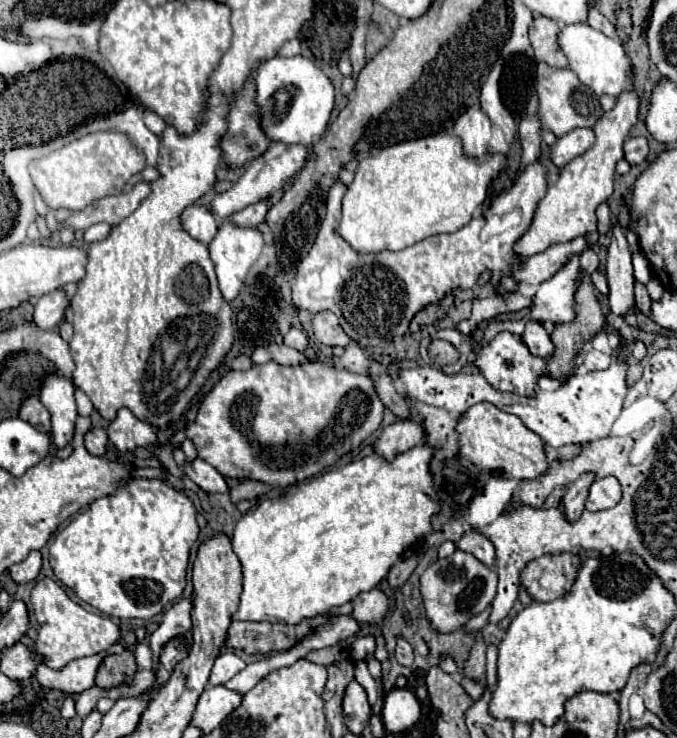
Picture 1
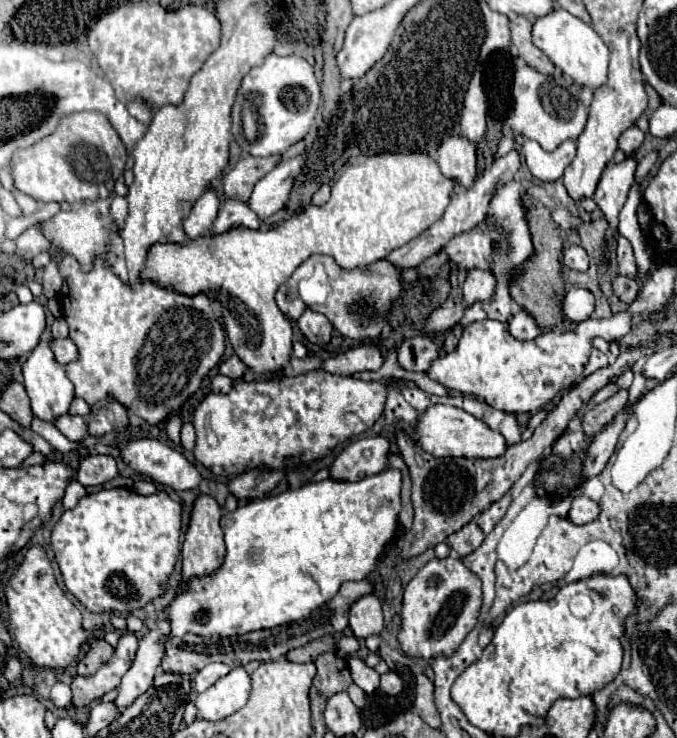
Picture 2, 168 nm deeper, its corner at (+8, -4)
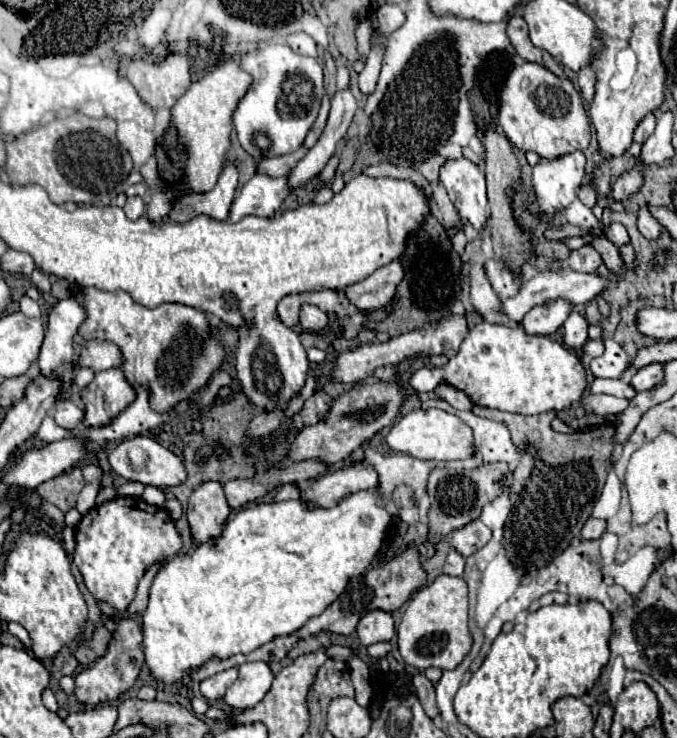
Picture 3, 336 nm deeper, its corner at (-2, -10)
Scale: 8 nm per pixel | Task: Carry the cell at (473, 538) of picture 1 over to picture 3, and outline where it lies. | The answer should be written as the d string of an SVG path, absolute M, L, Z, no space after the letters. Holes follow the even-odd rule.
M474 519L468 525L454 529L448 535L450 545L464 557L470 557L478 549L482 549L490 541L490 537L492 537L492 531L480 519Z

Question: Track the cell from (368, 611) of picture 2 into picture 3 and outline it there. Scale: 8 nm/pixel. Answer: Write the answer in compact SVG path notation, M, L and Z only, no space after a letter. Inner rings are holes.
M370 611L366 613L360 623L358 623L358 641L362 645L372 645L372 643L380 643L380 641L390 641L394 635L396 635L396 629L394 629L394 619L390 613L386 611Z

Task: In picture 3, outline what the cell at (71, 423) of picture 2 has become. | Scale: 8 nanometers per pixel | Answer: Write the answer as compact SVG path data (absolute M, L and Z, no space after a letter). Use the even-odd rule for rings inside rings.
M62 399L56 403L52 417L60 427L72 431L82 421L82 407L78 407L72 399Z

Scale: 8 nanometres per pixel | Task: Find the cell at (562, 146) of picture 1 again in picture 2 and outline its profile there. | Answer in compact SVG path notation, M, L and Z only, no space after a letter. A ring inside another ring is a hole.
M568 139L554 151L544 151L536 141L524 141L522 145L524 161L530 173L540 181L558 181L564 169L576 157L576 141Z

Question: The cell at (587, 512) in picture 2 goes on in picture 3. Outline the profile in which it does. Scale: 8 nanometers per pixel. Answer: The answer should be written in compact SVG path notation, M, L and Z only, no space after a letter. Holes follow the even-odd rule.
M590 517L590 519L584 523L584 527L582 527L582 539L586 539L586 541L600 539L604 531L606 531L606 521L600 521L600 519Z

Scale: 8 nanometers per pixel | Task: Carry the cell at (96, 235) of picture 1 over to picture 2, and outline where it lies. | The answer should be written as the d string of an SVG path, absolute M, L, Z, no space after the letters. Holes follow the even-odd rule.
M116 197L116 199L112 201L112 205L110 205L110 217L114 219L114 225L116 225L116 227L124 225L126 213L128 213L128 203L126 203L126 199L124 199L124 197Z

